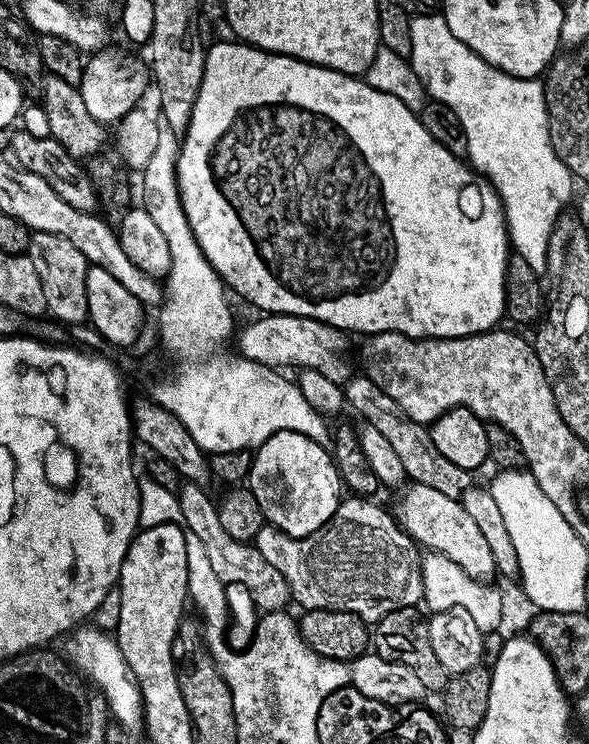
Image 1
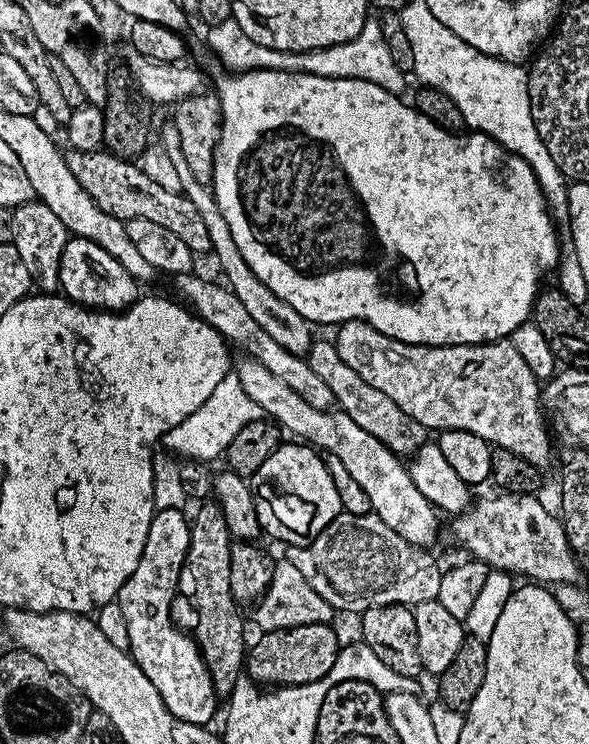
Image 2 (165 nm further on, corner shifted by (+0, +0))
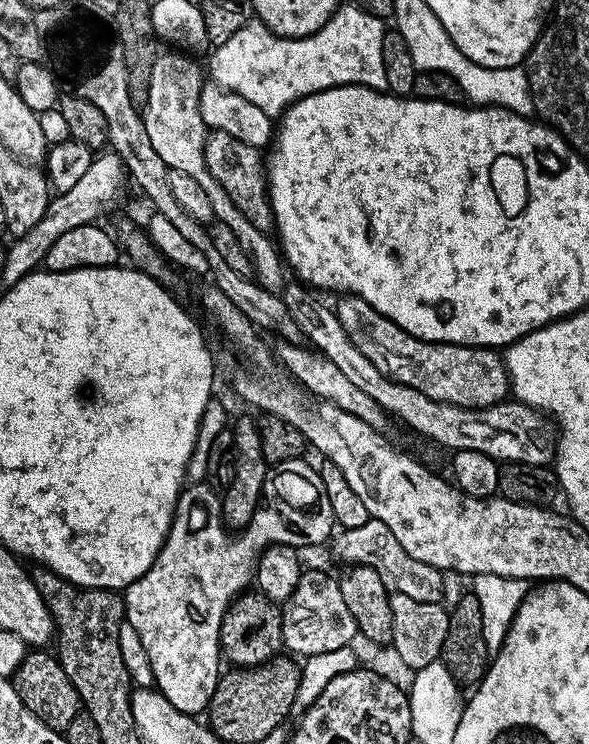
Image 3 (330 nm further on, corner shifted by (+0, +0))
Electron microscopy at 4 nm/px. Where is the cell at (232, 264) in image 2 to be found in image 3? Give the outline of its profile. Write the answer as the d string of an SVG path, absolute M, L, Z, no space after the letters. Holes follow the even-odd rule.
M168 50L168 53L157 55L154 71L150 74L150 94L142 106L142 115L147 137L154 146L155 153L162 158L169 170L189 175L202 186L206 198L210 198L210 207L214 209L216 220L230 226L234 230L234 238L238 238L238 246L246 253L252 263L252 276L257 284L270 293L279 293L286 283L286 265L282 253L274 243L271 235L265 234L230 202L226 190L210 174L204 157L206 129L200 113L200 92L206 83L206 72L191 55L179 50Z

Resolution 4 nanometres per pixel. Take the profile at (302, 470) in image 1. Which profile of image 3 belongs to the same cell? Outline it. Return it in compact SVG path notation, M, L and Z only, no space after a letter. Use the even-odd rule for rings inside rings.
M304 458L287 460L269 471L254 518L247 528L236 535L230 534L224 523L217 489L207 482L189 483L180 493L168 537L164 539L158 558L154 558L150 570L146 570L142 578L123 589L126 623L134 626L138 638L142 638L142 646L150 658L150 670L154 670L155 687L167 698L170 706L182 710L187 716L203 713L212 701L216 683L222 675L222 618L229 604L253 583L256 562L261 551L270 544L320 544L333 535L330 498L326 498L319 471L313 465L311 468L306 461Z

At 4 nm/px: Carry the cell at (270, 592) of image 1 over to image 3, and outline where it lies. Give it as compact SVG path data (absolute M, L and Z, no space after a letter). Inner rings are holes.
M301 571L294 594L283 605L280 613L284 648L300 658L326 654L330 650L347 648L356 635L356 623L342 599L339 579L324 572ZM292 651L292 652L291 652ZM300 655L300 656L299 656Z

